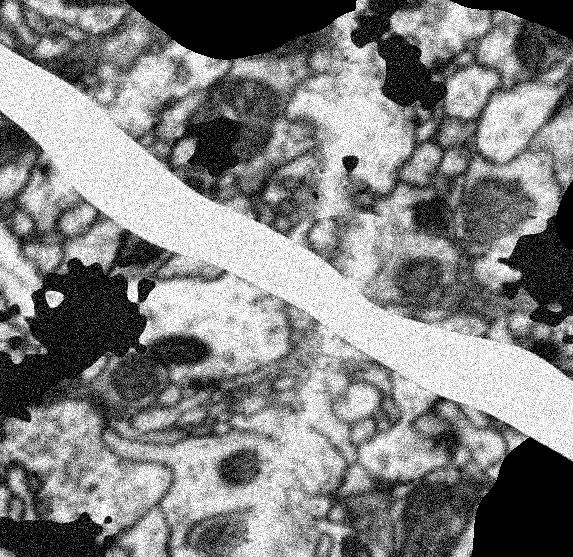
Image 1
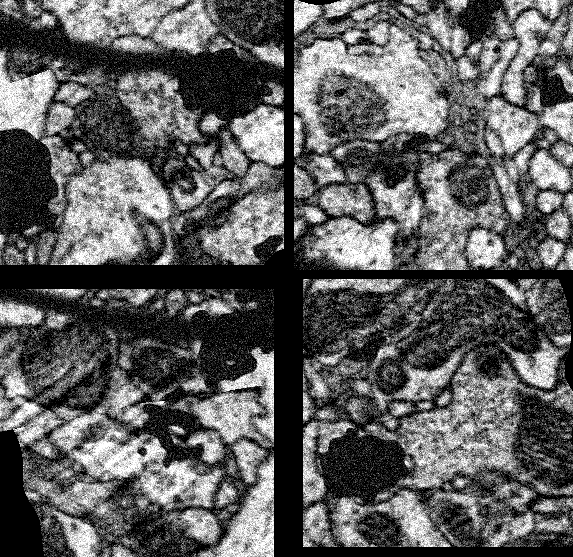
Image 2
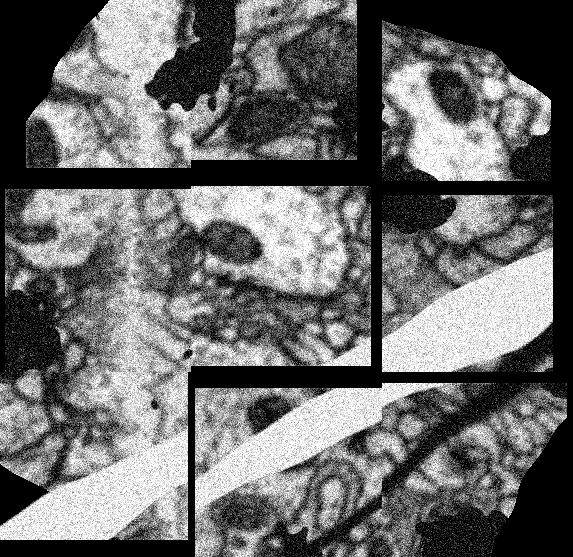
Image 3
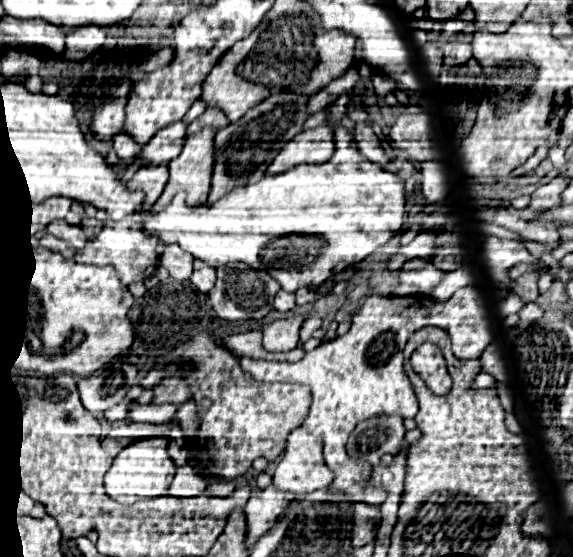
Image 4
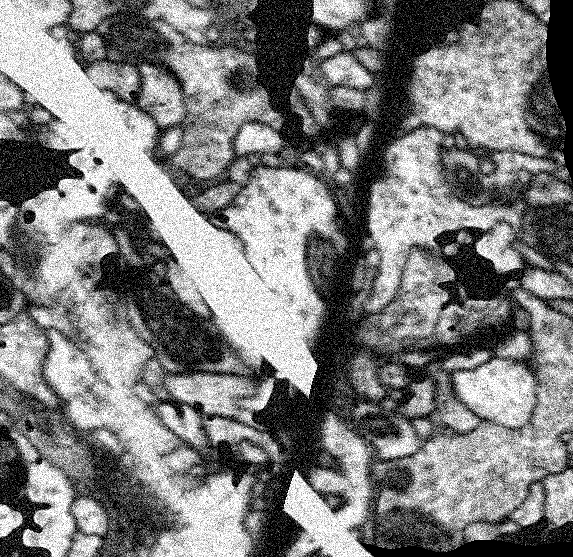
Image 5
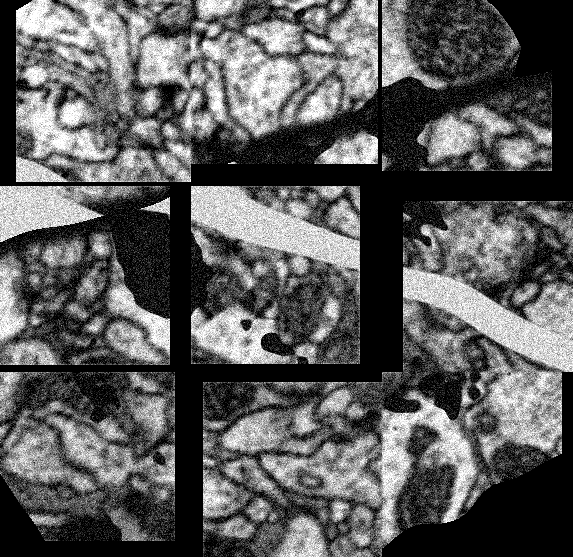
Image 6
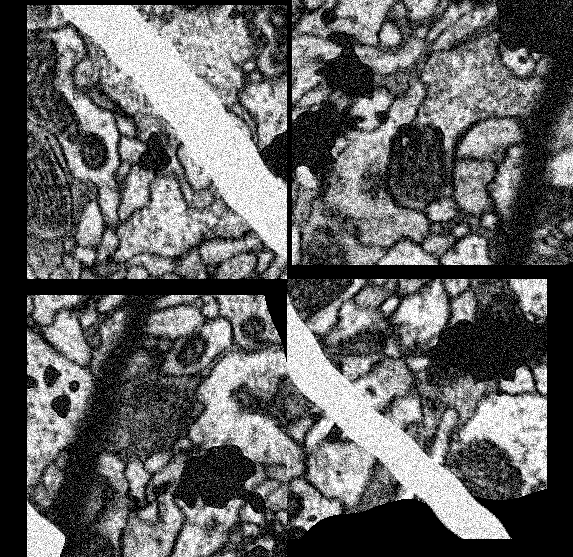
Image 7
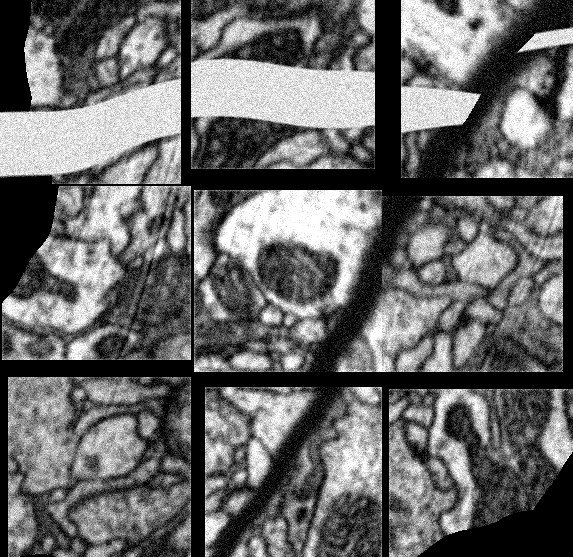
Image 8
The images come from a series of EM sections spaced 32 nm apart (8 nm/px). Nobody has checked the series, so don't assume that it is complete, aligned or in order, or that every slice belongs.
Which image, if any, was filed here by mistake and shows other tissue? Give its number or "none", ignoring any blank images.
none

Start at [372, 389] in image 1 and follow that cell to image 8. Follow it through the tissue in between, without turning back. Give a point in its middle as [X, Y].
[429, 246]

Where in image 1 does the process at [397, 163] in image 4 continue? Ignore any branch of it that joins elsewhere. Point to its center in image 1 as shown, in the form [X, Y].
[301, 318]

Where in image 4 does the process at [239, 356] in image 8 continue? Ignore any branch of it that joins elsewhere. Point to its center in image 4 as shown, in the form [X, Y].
[282, 335]

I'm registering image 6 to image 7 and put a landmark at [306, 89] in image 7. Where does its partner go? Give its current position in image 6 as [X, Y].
[75, 47]

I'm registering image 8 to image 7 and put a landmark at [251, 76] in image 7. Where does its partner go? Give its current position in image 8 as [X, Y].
[331, 425]

